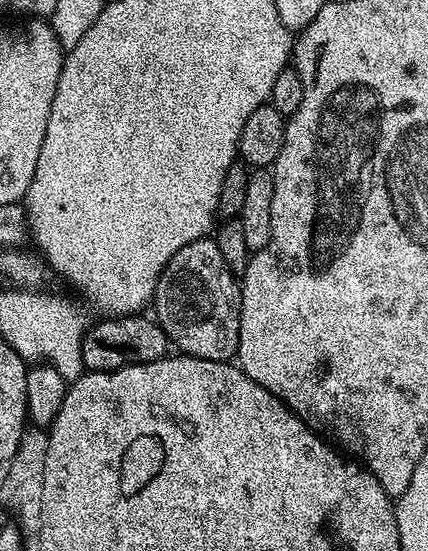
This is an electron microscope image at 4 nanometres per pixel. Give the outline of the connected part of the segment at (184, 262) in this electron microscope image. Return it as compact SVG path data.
M211 236L186 243L178 255L166 263L156 284L154 320L166 331L169 342L181 354L231 362L240 338L240 287L237 274L222 259Z

